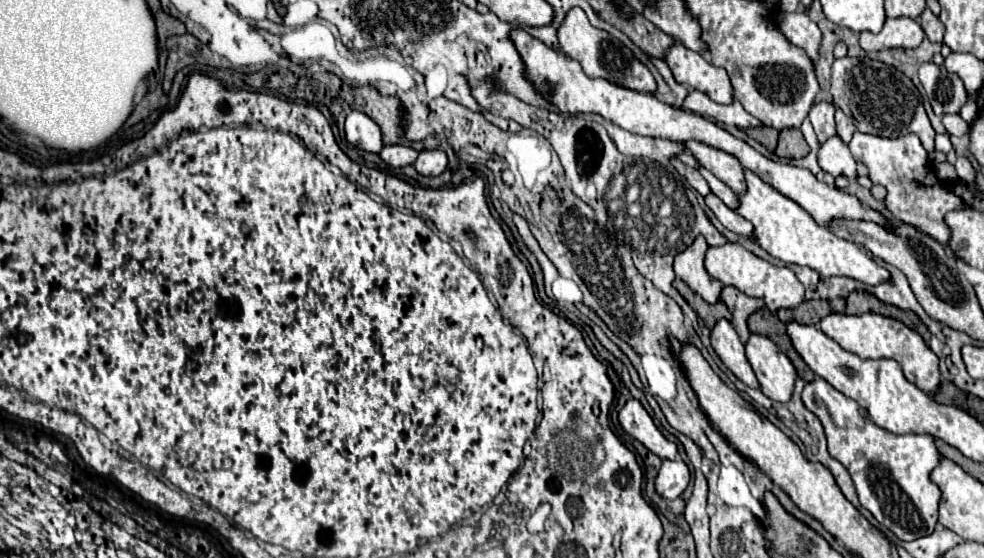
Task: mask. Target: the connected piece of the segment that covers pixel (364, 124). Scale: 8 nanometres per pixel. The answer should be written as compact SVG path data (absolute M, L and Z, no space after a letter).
M352 111L346 117L346 139L370 153L380 153L382 149L380 127L362 111Z

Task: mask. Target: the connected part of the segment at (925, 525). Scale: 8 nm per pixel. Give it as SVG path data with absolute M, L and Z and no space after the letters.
M820 377L804 387L802 401L822 421L828 453L852 475L862 507L902 541L932 533L938 523L940 489L930 481L930 473L942 457L936 439L932 435L894 435L880 429L856 401L844 397Z

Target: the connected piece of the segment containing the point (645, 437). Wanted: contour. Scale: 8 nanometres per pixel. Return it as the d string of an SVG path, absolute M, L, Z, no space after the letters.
M628 399L626 405L622 407L618 421L622 429L638 439L644 447L648 447L652 453L656 453L660 459L676 459L678 457L678 447L676 443L668 441L660 429L654 425L652 417L648 411L642 407L638 399Z

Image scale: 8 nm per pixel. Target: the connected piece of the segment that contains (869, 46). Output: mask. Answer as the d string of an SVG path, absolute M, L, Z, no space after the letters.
M908 17L886 19L880 33L860 33L860 45L864 51L884 51L884 49L914 49L924 41L924 29Z

